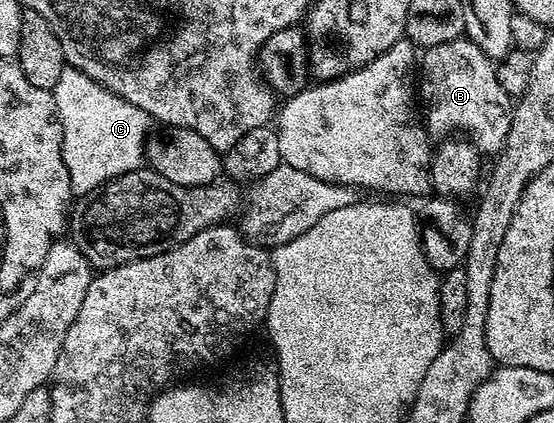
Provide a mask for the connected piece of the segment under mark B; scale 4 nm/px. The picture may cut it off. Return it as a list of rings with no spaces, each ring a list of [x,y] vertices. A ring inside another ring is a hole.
[[[461,36],[449,43],[424,48],[421,53],[421,72],[417,77],[417,93],[425,106],[425,124],[432,134],[451,135],[456,131],[462,131],[475,142],[480,154],[495,155],[500,152],[509,135],[513,98],[498,82],[498,71],[492,58],[487,57],[485,51],[477,43],[466,36]]]

